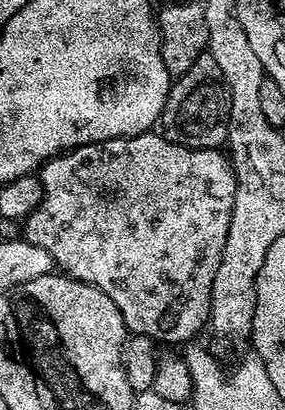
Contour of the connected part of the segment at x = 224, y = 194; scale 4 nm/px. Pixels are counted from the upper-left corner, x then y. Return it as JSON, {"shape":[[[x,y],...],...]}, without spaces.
{"shape":[[[144,133],[144,134],[141,134],[141,135],[133,135],[133,136],[130,136],[130,137],[128,137],[128,138],[125,138],[125,139],[106,139],[106,141],[104,141],[104,143],[86,143],[86,144],[85,144],[85,146],[84,146],[84,147],[72,147],[72,148],[71,148],[71,150],[70,150],[70,151],[64,151],[64,152],[63,152],[63,154],[61,154],[61,155],[57,155],[57,156],[55,156],[55,158],[53,158],[53,159],[49,159],[49,160],[47,160],[47,162],[46,162],[46,163],[44,163],[44,164],[43,164],[43,166],[42,166],[42,168],[41,168],[41,170],[40,170],[40,171],[39,171],[39,172],[38,172],[38,176],[39,176],[39,181],[40,181],[40,183],[41,183],[41,185],[42,185],[42,186],[43,186],[43,196],[42,196],[42,197],[41,197],[41,201],[40,201],[40,202],[39,202],[39,204],[38,204],[38,205],[37,205],[37,209],[33,209],[33,213],[32,213],[32,214],[31,214],[31,215],[28,215],[28,216],[27,216],[27,218],[26,218],[26,220],[25,220],[25,222],[24,222],[24,223],[23,223],[23,224],[22,224],[22,227],[21,227],[21,235],[22,235],[22,238],[24,238],[24,239],[26,239],[26,240],[27,240],[27,242],[28,242],[28,243],[32,243],[32,244],[33,244],[33,245],[37,245],[37,246],[38,246],[38,247],[40,247],[40,248],[41,248],[41,249],[45,249],[45,253],[49,253],[49,257],[50,257],[50,258],[51,258],[51,262],[52,262],[52,264],[54,264],[54,266],[55,266],[55,267],[56,267],[56,268],[58,268],[58,270],[59,270],[59,271],[60,271],[60,272],[62,272],[62,274],[64,274],[64,275],[67,275],[67,276],[69,276],[69,277],[70,277],[70,278],[71,278],[71,279],[76,279],[76,280],[77,280],[77,281],[81,281],[81,282],[82,282],[82,283],[88,283],[88,284],[89,284],[89,285],[93,285],[93,286],[94,286],[94,287],[96,287],[96,288],[97,288],[97,289],[101,289],[101,293],[105,293],[105,297],[109,297],[109,301],[113,301],[113,305],[117,305],[117,309],[118,309],[118,310],[119,310],[119,312],[120,312],[120,313],[121,313],[121,317],[122,317],[122,318],[123,318],[123,324],[125,324],[125,325],[126,325],[126,327],[127,327],[127,329],[128,329],[128,332],[131,332],[131,333],[134,333],[134,334],[136,334],[136,335],[148,335],[148,336],[149,336],[149,337],[150,337],[150,338],[151,338],[151,339],[154,339],[154,340],[156,340],[156,341],[158,341],[158,342],[159,342],[159,343],[160,343],[160,344],[163,344],[163,345],[164,345],[164,343],[183,343],[183,342],[184,342],[184,343],[183,343],[183,344],[186,344],[186,343],[187,343],[187,342],[188,342],[188,341],[191,341],[191,340],[187,340],[187,341],[186,341],[186,339],[191,339],[191,338],[193,338],[193,337],[194,337],[194,335],[195,335],[195,334],[197,334],[197,333],[198,333],[198,331],[199,331],[199,330],[201,330],[201,329],[202,329],[202,327],[203,327],[203,330],[204,330],[204,328],[206,328],[206,327],[207,327],[207,326],[208,326],[208,323],[209,323],[209,320],[210,320],[210,318],[211,318],[211,294],[212,294],[212,293],[213,293],[213,281],[214,281],[214,280],[215,280],[215,274],[216,274],[216,273],[217,273],[217,265],[218,265],[218,264],[219,264],[219,258],[220,258],[220,257],[221,257],[221,253],[222,253],[222,252],[223,252],[223,250],[224,250],[224,249],[225,249],[225,241],[226,241],[226,240],[227,240],[227,234],[228,234],[228,233],[229,233],[229,221],[230,221],[230,220],[231,220],[231,214],[232,214],[232,213],[233,213],[233,205],[234,205],[234,204],[235,204],[235,171],[234,171],[234,169],[233,169],[233,168],[231,168],[231,160],[230,160],[230,158],[228,158],[228,156],[227,156],[227,155],[226,155],[226,154],[224,154],[224,152],[223,152],[223,151],[222,151],[222,150],[219,150],[219,149],[212,149],[212,150],[209,150],[209,151],[201,151],[201,150],[198,150],[198,149],[196,149],[196,148],[194,148],[194,147],[182,147],[182,146],[181,146],[181,145],[177,145],[177,144],[176,144],[176,143],[171,143],[171,142],[170,142],[170,141],[168,141],[168,139],[164,139],[164,138],[163,138],[163,136],[162,136],[162,134],[159,134],[159,133]]]}

